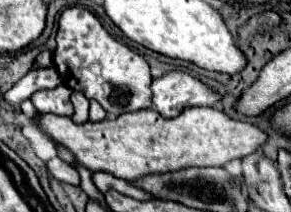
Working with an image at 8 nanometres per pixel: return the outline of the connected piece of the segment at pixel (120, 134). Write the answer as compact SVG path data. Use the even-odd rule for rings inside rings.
M189 107L179 117L163 119L155 111L123 113L117 119L101 123L75 125L71 117L39 115L37 127L53 141L65 145L91 171L105 171L119 179L133 181L149 173L177 171L181 167L217 167L227 161L241 159L257 151L267 135L255 125L229 119L225 113L211 107Z

